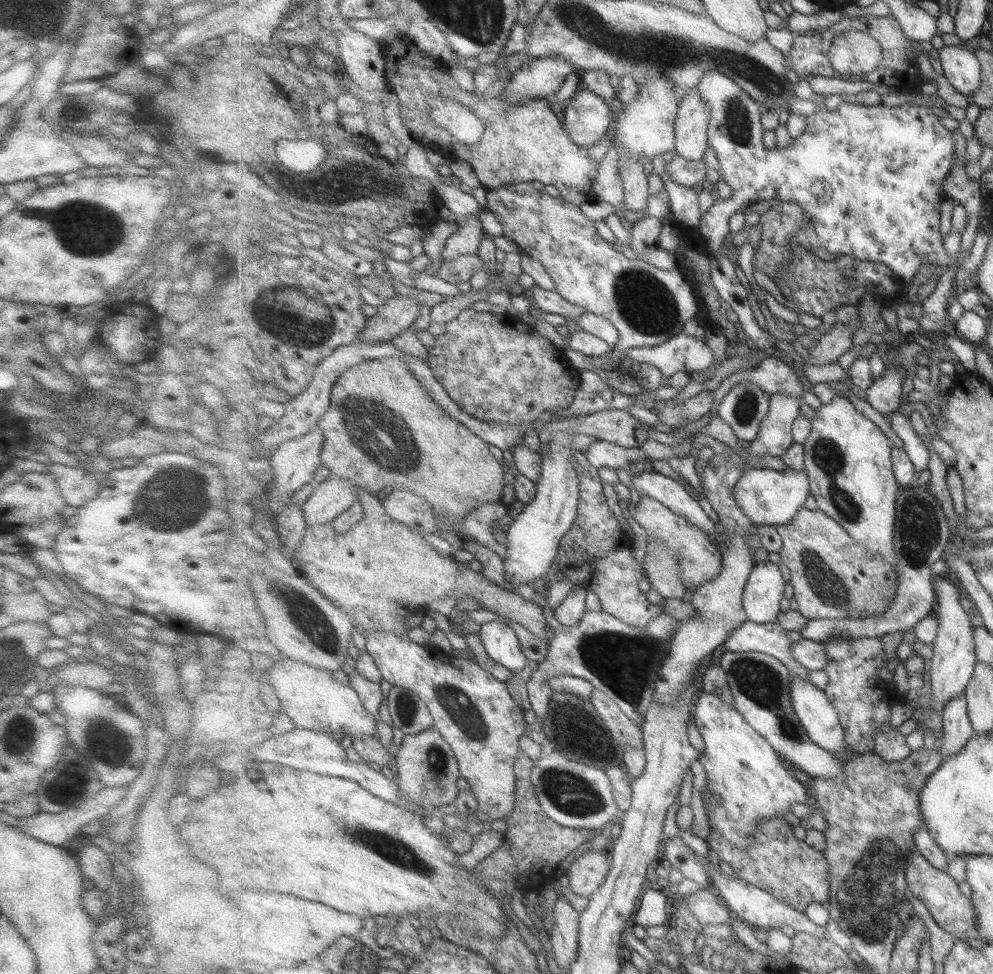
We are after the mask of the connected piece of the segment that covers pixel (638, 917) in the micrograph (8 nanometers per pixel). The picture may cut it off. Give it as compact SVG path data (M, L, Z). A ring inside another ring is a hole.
M647 886L640 897L631 923L651 928L651 926L661 926L666 922L672 922L667 920L667 906L673 904L672 899L672 894L666 893L663 889Z

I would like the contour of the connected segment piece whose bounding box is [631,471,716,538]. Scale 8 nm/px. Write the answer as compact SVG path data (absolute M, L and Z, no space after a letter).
M656 471L639 472L631 475L632 484L639 496L649 496L661 502L679 516L684 516L694 525L702 528L709 536L716 534L715 522L707 517L699 502L689 494L689 490L673 478Z

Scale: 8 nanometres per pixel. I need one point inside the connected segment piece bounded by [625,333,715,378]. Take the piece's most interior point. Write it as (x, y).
(684, 353)

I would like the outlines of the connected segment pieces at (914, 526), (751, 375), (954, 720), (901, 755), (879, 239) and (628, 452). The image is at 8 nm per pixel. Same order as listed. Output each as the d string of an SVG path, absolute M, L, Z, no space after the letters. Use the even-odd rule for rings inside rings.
M915 484L902 488L899 492L896 512L896 531L893 546L897 548L898 590L892 604L884 612L871 617L857 619L809 619L800 635L803 639L821 643L831 637L881 637L891 632L911 631L927 615L934 613L937 591L933 583L931 566L937 560L944 559L944 553L950 543L947 520L941 509L941 503L931 494L925 484Z
M777 357L761 360L760 365L752 371L732 373L725 377L715 390L712 391L713 406L711 412L718 412L718 406L723 397L732 389L732 386L741 381L753 381L758 384L767 394L789 393L799 397L803 396L803 384L797 376L797 372L781 362Z
M965 694L953 698L949 704L945 704L942 715L943 738L937 743L943 760L949 760L961 752L967 742L976 736L969 718L967 698Z
M889 725L881 727L875 733L873 753L891 763L905 761L905 759L909 759L909 756L912 756L911 748L907 746L905 736Z
M719 69L705 74L704 78L695 88L707 103L710 110L710 125L708 130L708 146L714 150L720 162L720 176L727 185L732 188L732 196L728 199L718 199L716 204L703 212L703 220L696 229L700 232L703 239L708 243L712 254L717 254L723 250L725 240L728 239L731 230L729 230L729 220L733 214L741 212L743 206L750 206L761 200L779 200L801 205L805 209L811 227L817 234L817 240L823 250L827 250L835 256L849 256L857 262L871 261L885 264L898 278L904 282L913 282L918 276L919 270L923 265L939 264L943 268L953 267L957 263L957 256L949 256L947 250L943 247L943 236L939 232L939 222L941 222L941 202L946 199L944 182L948 179L950 172L954 167L955 138L953 134L941 124L940 117L931 110L931 106L925 104L905 104L905 106L885 106L884 102L877 105L856 105L851 103L840 104L835 110L829 110L825 106L820 106L812 115L808 117L809 130L805 131L799 138L791 140L787 147L775 147L773 149L763 146L763 134L766 128L763 124L763 115L759 103L753 100L753 97L736 80L733 80L727 73Z
M597 440L593 441L588 449L586 449L585 456L589 462L595 467L599 468L623 468L627 466L631 460L637 461L646 459L652 462L653 459L648 458L639 447L627 448L609 441Z

